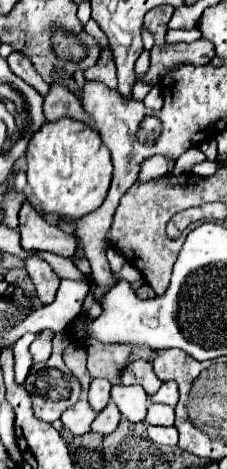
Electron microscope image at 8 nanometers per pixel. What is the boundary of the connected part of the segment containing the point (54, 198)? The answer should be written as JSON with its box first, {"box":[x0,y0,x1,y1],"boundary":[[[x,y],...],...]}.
{"box":[26,118,112,220],"boundary":[[[70,118],[46,122],[32,136],[26,158],[28,184],[42,212],[78,220],[104,202],[112,180],[110,150],[104,146],[100,134],[88,124]]]}

